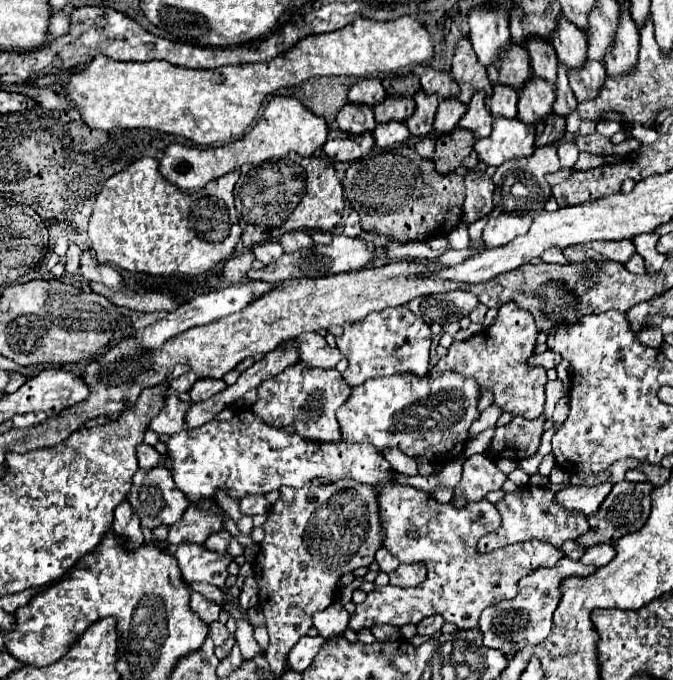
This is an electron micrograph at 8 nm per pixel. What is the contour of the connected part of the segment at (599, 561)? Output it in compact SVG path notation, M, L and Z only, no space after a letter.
M606 544L606 546L594 546L594 548L588 548L584 558L580 560L582 564L594 564L594 566L604 566L608 564L612 558L616 556L616 550L612 544Z

